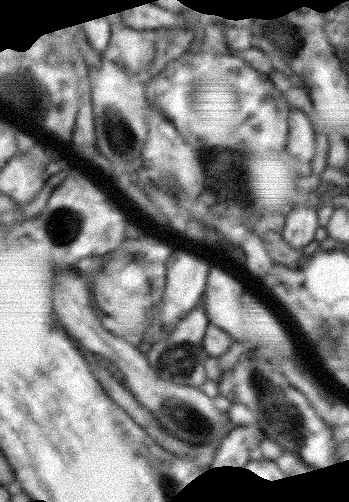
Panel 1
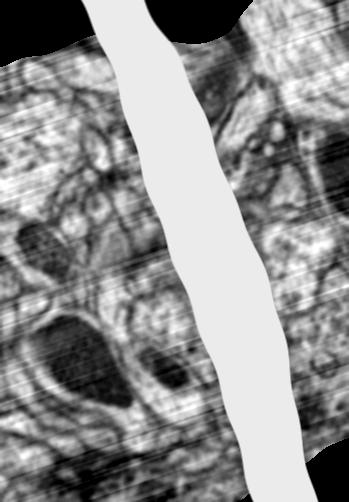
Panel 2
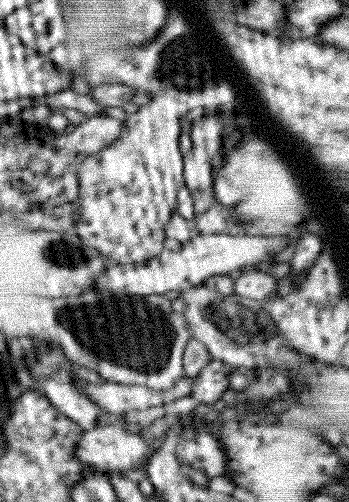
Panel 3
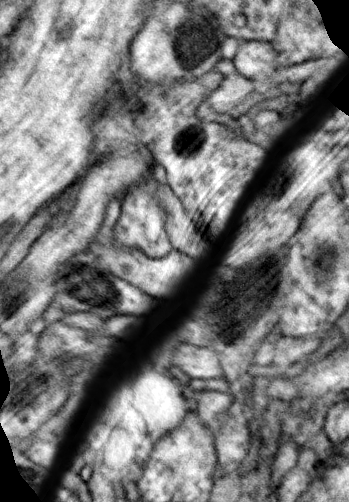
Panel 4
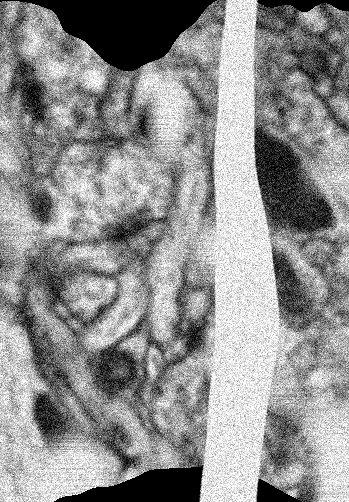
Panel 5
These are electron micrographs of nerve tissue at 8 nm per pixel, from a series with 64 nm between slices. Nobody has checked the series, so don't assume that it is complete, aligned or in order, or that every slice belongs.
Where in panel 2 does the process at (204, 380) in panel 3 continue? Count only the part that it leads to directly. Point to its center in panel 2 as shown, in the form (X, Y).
(3, 286)

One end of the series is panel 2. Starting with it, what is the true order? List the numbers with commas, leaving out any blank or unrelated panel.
2, 3, 5, 4, 1

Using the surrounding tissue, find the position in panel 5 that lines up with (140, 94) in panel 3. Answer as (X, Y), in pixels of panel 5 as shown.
(14, 191)

